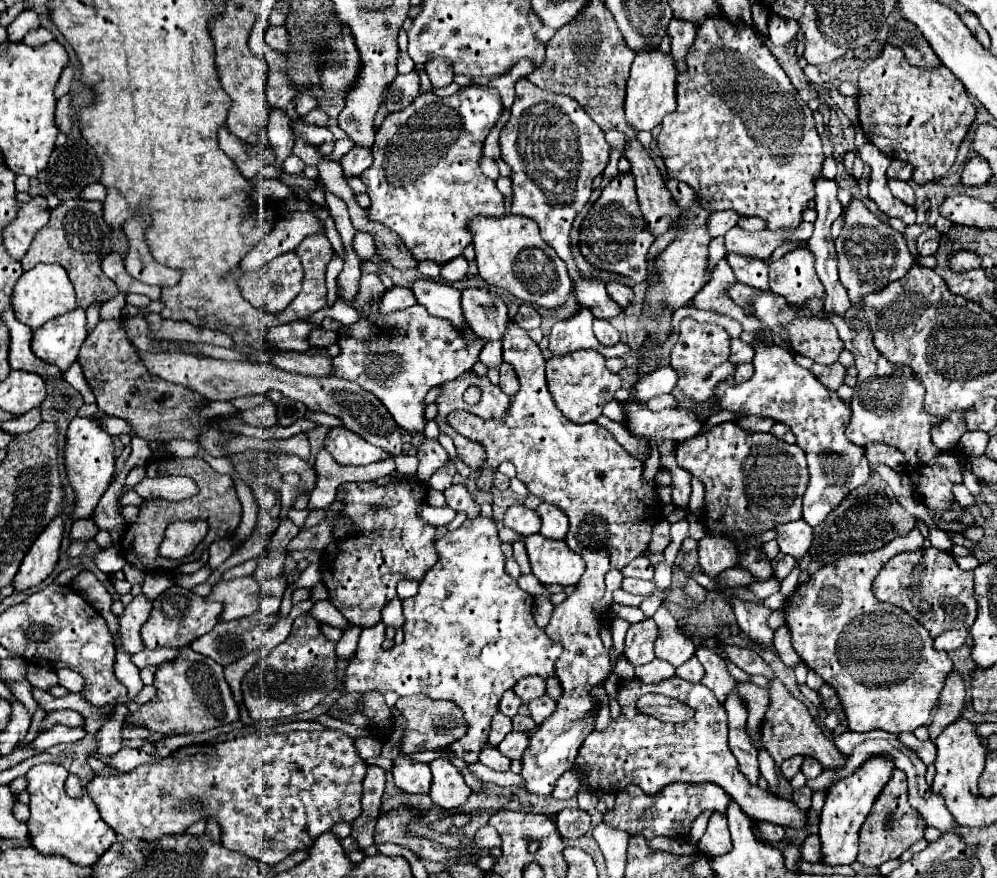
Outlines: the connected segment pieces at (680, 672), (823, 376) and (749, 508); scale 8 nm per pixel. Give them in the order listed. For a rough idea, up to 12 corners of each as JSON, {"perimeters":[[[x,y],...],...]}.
{"perimeters":[[[693,655],[677,669],[675,675],[699,683],[703,665]],[[813,363],[811,373],[831,391],[845,379],[845,367]],[[727,421],[677,445],[709,535],[801,519],[805,453]]]}

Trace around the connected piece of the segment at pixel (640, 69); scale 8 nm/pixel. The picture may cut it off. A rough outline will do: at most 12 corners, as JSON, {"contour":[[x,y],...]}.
{"contour":[[637,51],[627,79],[625,119],[651,131],[675,111],[675,61]]}

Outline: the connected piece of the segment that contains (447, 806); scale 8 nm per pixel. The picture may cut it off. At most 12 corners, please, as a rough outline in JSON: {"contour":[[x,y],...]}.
{"contour":[[449,759],[431,761],[433,803],[461,809],[471,795],[461,771]]}

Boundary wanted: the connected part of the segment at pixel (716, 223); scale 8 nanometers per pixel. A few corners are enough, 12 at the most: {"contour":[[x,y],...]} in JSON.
{"contour":[[735,211],[711,215],[711,235],[725,235],[741,219]]}

